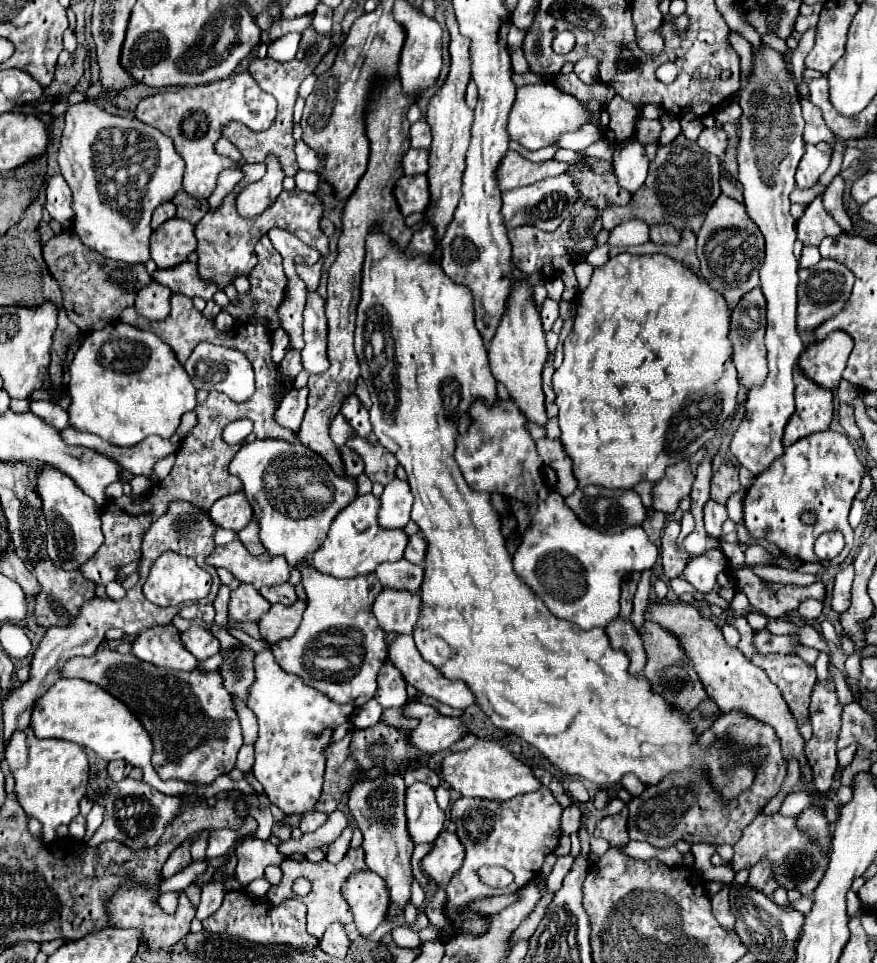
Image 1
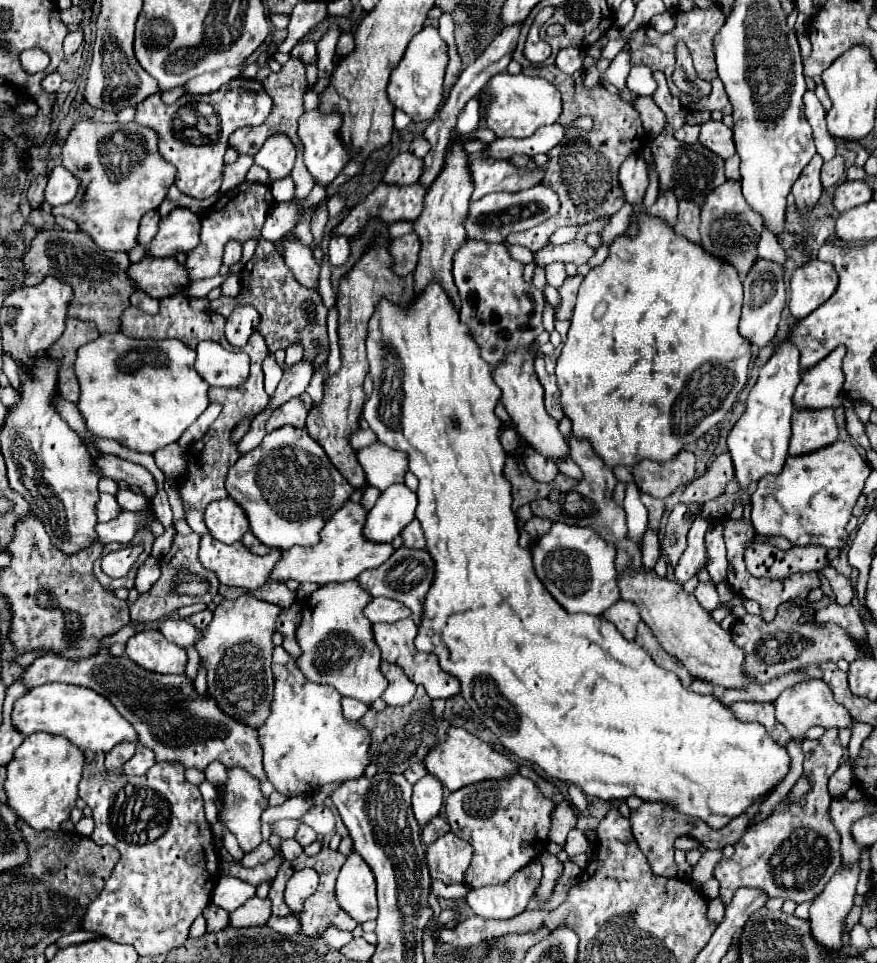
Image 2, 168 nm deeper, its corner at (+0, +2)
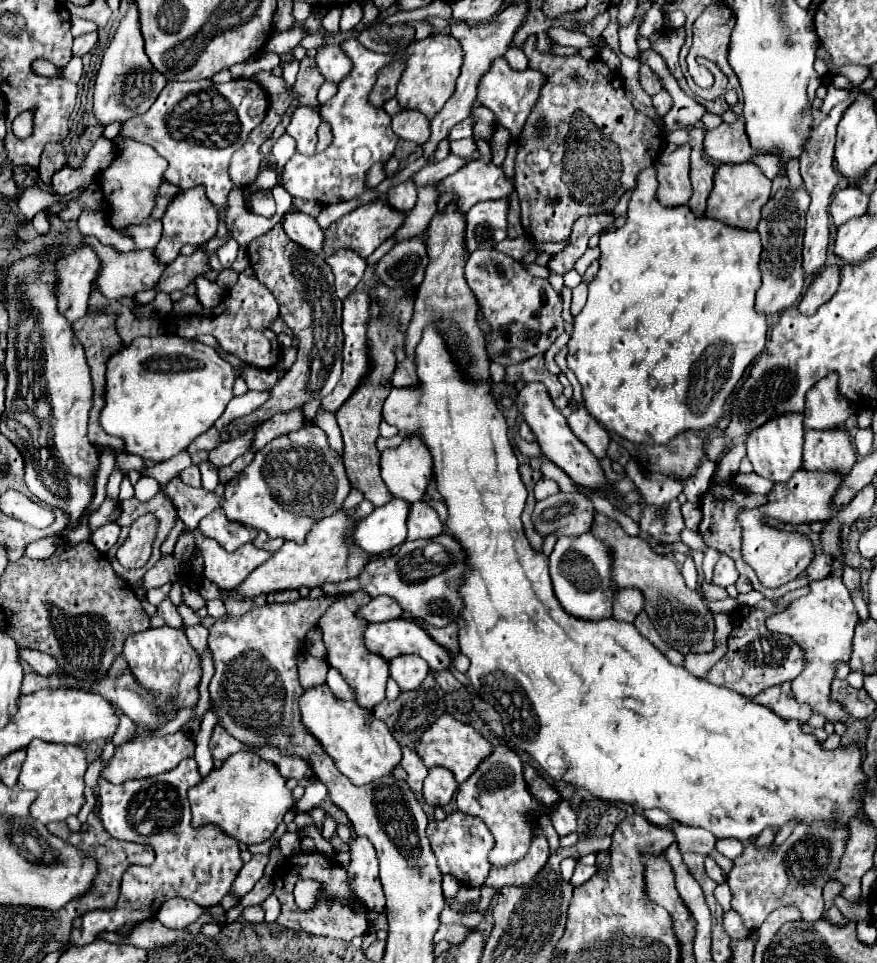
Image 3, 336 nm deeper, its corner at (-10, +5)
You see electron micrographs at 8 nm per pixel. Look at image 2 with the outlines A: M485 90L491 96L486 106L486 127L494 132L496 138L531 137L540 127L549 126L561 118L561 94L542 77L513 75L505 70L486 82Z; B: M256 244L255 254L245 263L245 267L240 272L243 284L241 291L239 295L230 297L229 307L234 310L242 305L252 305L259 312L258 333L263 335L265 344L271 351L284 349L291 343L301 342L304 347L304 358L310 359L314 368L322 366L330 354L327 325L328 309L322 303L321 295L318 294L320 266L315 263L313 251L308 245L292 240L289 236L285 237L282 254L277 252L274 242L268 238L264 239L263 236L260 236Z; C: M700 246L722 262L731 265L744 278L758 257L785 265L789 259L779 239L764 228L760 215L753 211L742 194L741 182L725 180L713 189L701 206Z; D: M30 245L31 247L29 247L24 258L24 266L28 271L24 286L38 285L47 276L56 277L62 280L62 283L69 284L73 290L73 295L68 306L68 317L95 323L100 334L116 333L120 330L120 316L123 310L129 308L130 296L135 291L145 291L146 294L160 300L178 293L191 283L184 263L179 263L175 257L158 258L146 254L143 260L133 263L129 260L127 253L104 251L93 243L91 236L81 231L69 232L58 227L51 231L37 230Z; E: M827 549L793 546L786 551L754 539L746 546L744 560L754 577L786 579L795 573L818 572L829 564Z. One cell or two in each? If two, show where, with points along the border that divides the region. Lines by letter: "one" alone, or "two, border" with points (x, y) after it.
A: one
B: two, border (282, 254), (285, 265), (292, 272), (293, 276), (301, 284), (317, 292)
C: two, border (764, 228), (756, 243), (756, 253), (759, 256)
D: two, border (132, 262), (127, 269), (127, 273), (138, 289)
E: one

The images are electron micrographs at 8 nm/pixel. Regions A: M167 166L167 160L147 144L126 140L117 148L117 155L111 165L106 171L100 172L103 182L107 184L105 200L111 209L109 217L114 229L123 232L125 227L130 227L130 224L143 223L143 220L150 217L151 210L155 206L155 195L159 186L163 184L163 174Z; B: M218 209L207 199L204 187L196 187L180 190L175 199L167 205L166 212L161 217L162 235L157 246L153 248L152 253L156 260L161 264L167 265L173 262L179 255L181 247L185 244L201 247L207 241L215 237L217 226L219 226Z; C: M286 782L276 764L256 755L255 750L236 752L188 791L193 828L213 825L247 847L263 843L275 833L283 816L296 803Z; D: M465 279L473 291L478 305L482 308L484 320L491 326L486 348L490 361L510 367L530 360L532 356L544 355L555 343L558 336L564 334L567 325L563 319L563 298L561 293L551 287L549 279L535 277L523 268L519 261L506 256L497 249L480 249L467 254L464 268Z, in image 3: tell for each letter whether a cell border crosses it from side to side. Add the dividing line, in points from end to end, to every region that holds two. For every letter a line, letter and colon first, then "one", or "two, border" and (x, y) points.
A: one
B: one
C: one
D: one

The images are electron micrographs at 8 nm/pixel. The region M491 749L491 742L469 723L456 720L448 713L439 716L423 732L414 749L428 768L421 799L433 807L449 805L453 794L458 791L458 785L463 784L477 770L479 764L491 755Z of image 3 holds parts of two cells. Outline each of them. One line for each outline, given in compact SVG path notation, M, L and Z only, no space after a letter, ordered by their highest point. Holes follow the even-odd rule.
M444 713L434 720L423 732L415 745L415 753L428 769L442 767L454 774L457 785L463 784L477 770L479 764L491 755L492 744L469 723L456 720L451 714Z
M433 767L428 769L421 799L433 807L445 807L450 804L456 791L458 785L454 774L447 768Z

